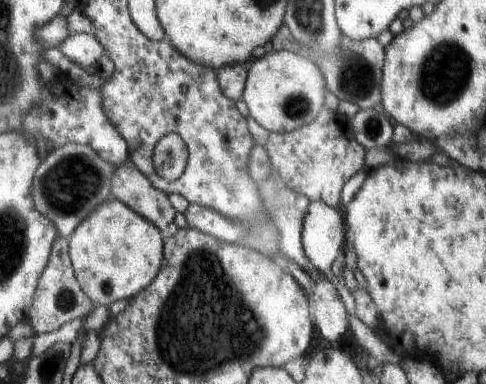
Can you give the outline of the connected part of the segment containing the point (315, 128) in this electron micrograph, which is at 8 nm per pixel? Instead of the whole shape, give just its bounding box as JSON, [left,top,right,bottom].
[265,106,367,216]

